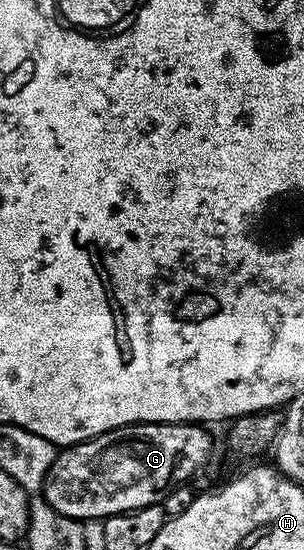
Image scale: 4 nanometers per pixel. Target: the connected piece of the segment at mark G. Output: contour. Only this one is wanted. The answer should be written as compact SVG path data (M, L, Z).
M134 423L101 433L84 443L73 443L56 454L43 479L42 498L57 513L80 521L102 521L117 513L162 504L163 496L174 487L186 484L190 475L197 474L206 465L211 455L211 435L207 431L210 430L206 426L193 423Z

